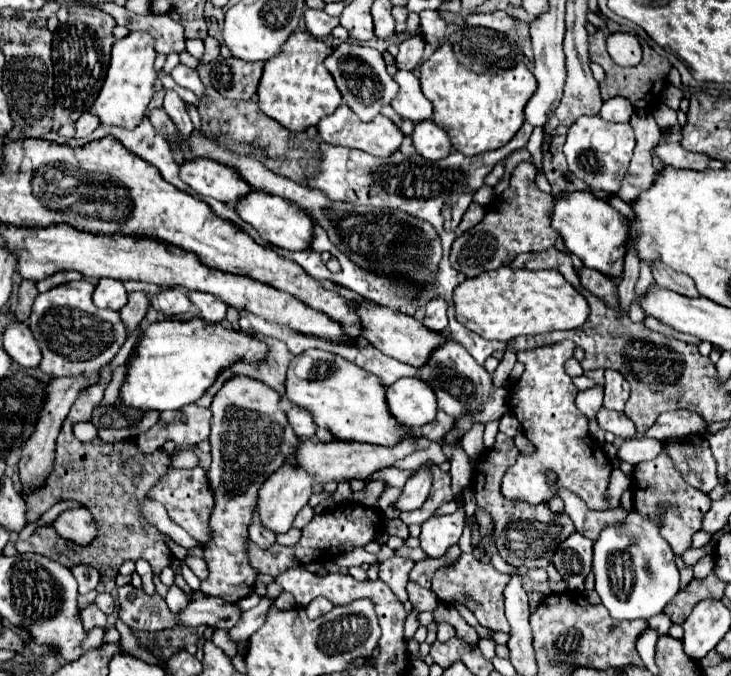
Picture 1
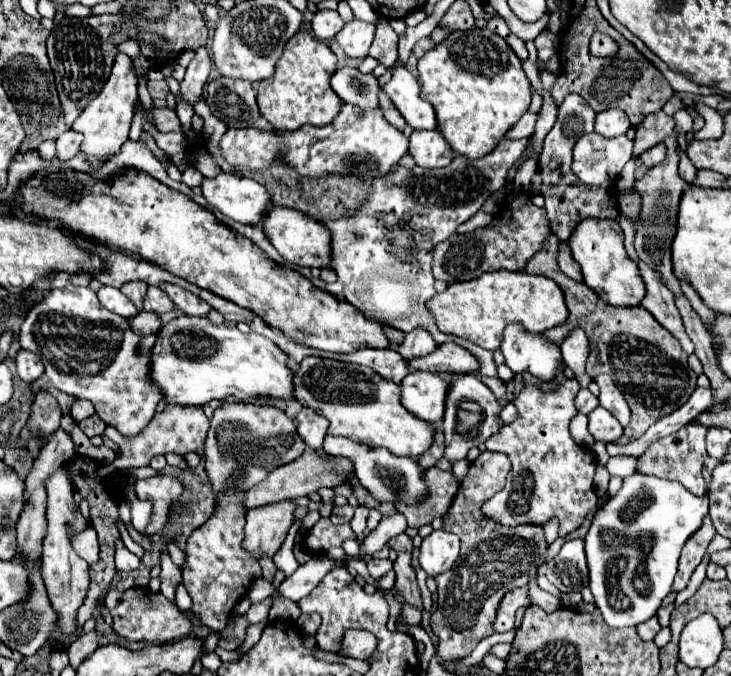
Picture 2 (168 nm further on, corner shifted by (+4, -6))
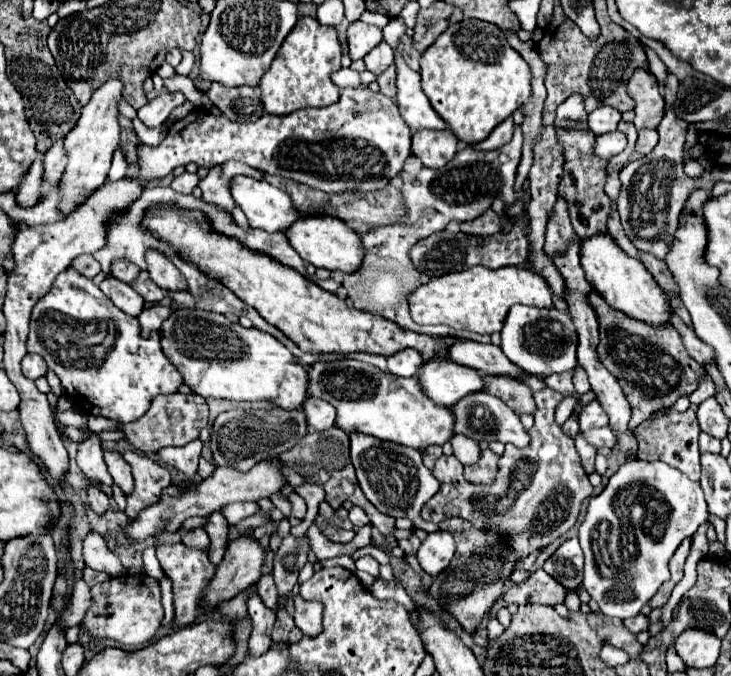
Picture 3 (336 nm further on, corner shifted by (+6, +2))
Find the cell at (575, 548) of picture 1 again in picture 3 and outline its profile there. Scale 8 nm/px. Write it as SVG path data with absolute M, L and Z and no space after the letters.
M573 536L567 542L563 542L557 552L545 562L545 572L551 574L557 582L561 582L567 588L581 586L583 580L583 552L579 546L579 540Z

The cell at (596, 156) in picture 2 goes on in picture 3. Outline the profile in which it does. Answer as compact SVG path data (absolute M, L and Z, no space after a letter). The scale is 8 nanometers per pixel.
M613 130L613 132L605 134L605 136L603 134L597 136L597 140L595 140L595 154L605 158L605 160L611 160L613 156L621 154L625 150L625 146L627 146L625 134L619 132L619 130Z

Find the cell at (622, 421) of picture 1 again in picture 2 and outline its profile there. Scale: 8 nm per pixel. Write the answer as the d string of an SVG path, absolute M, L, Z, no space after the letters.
M597 406L589 414L589 432L591 432L591 436L595 440L617 442L623 436L623 426L613 418L611 412L607 412L605 408Z

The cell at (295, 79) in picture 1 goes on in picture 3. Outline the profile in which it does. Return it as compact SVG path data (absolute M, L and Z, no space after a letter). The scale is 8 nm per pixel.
M311 16L297 20L293 32L281 44L271 68L265 72L259 88L261 102L269 114L291 114L313 106L323 108L339 100L339 88L331 82L331 74L341 68L341 44L335 26L323 26Z

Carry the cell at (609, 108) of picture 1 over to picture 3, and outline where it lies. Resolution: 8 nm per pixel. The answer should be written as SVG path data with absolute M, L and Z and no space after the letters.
M599 106L593 112L589 112L589 128L599 136L599 134L607 134L613 132L621 120L621 112L617 112L615 108L609 106Z

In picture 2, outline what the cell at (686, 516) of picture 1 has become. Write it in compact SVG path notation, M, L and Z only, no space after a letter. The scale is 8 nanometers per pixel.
M707 514L699 532L695 532L695 536L691 536L691 540L687 540L687 544L683 546L683 552L679 558L679 570L677 570L677 576L673 582L675 592L679 592L687 586L693 570L701 564L707 544L713 540L713 536L715 536L715 528L711 528L711 516Z

